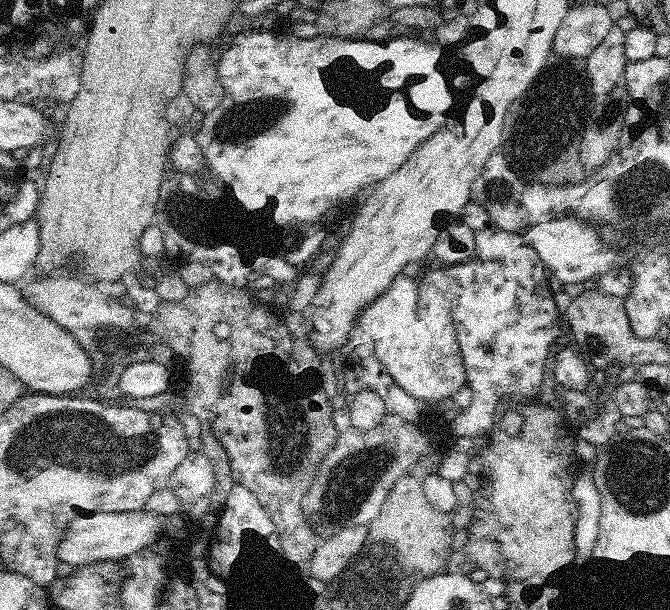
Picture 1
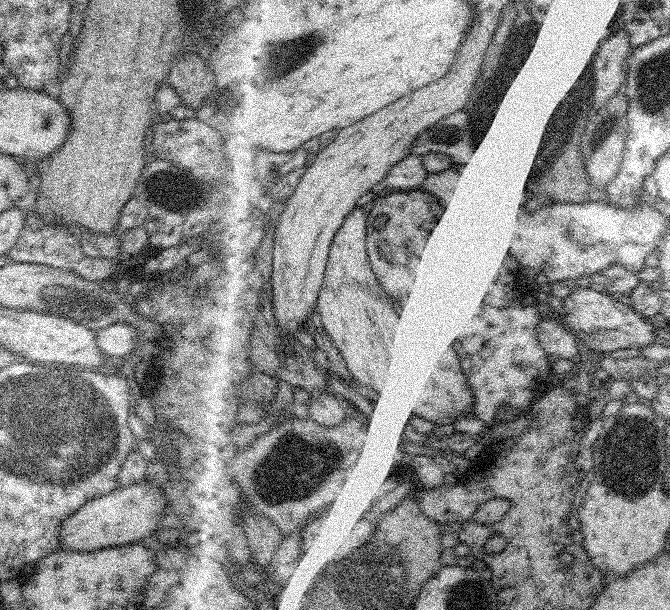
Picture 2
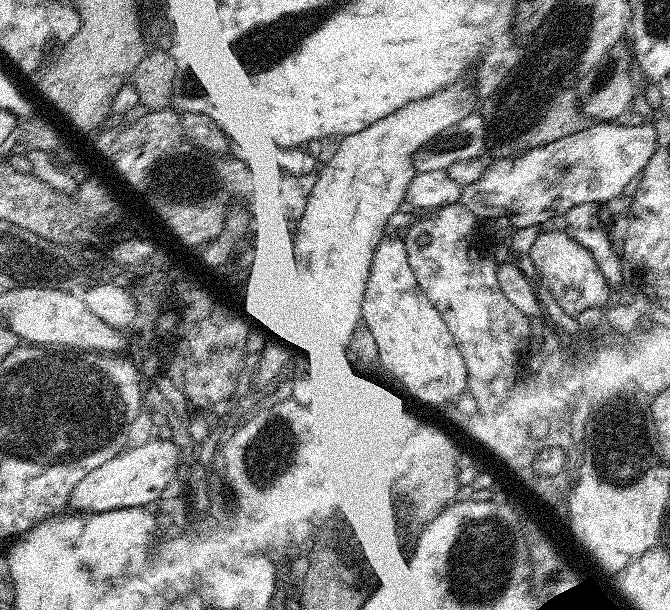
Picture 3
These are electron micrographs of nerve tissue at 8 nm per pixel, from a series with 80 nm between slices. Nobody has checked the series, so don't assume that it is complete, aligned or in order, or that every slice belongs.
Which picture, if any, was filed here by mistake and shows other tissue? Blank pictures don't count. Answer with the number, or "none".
none

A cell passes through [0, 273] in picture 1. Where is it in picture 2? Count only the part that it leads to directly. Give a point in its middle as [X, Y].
[1, 234]

